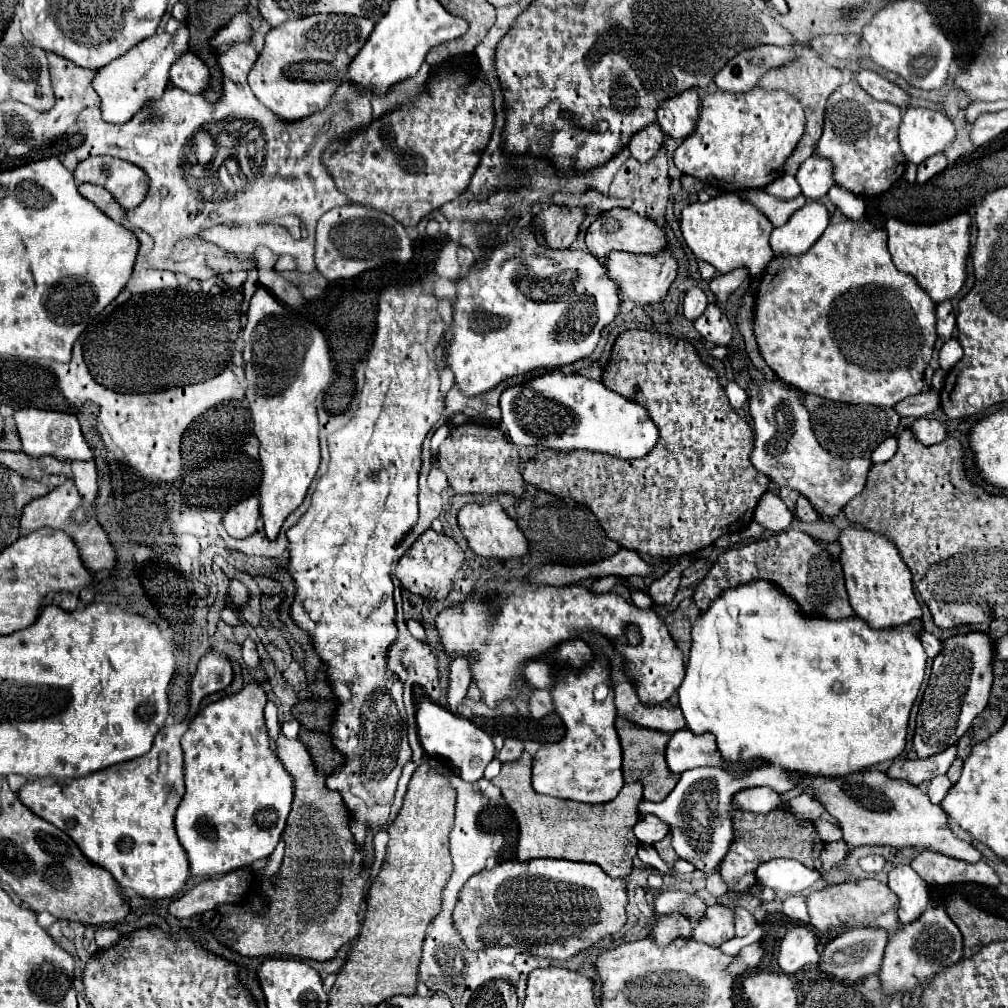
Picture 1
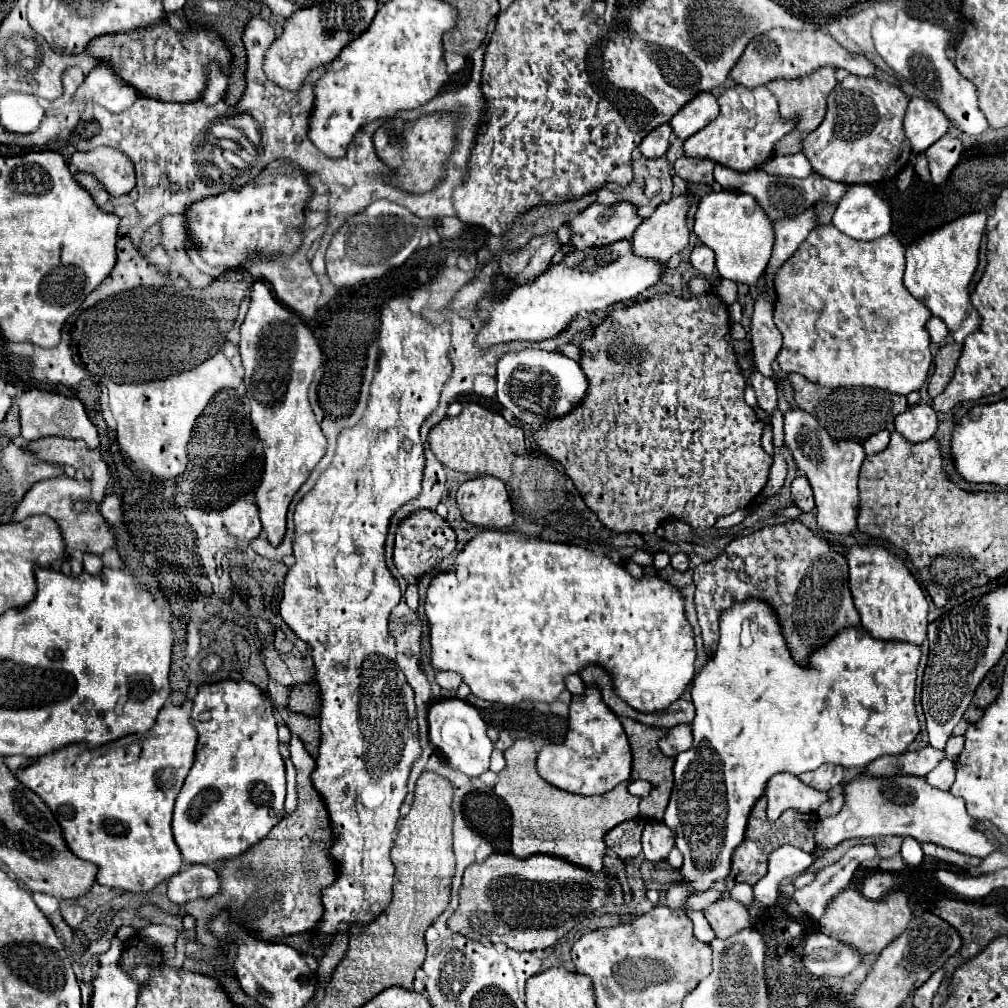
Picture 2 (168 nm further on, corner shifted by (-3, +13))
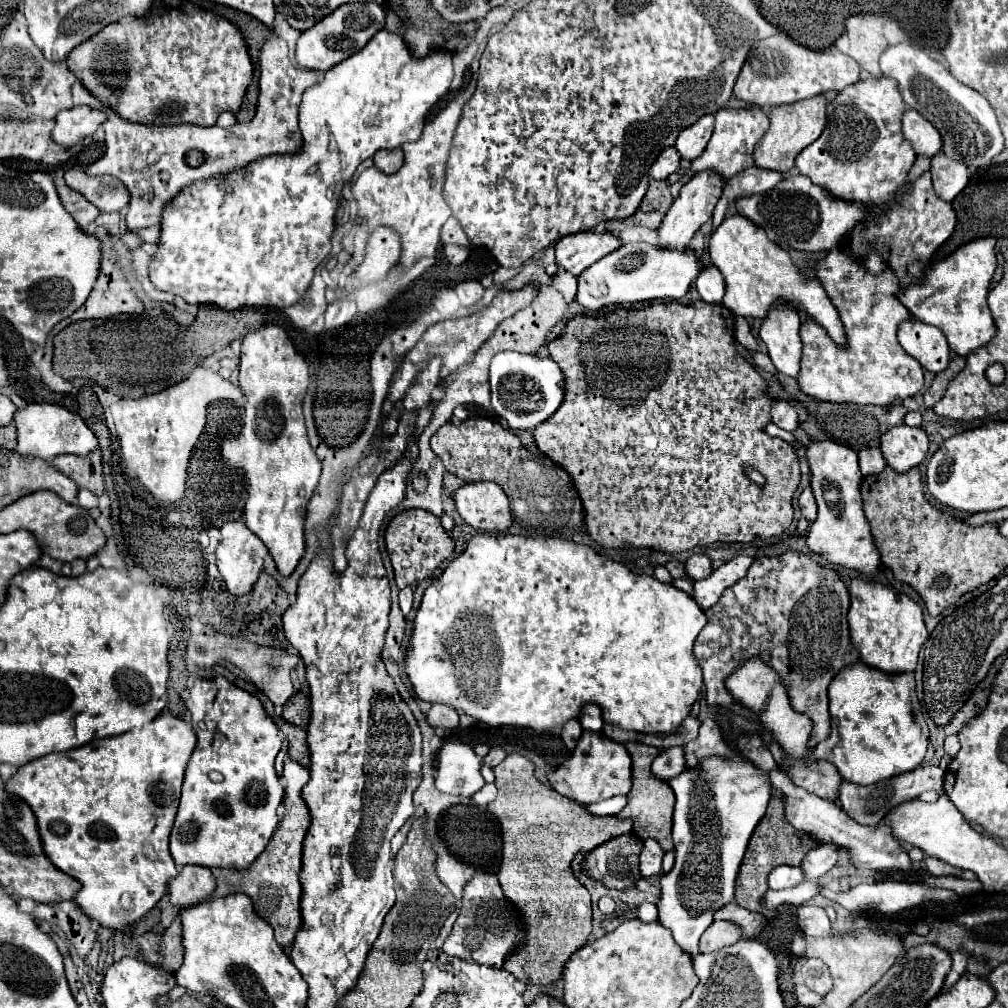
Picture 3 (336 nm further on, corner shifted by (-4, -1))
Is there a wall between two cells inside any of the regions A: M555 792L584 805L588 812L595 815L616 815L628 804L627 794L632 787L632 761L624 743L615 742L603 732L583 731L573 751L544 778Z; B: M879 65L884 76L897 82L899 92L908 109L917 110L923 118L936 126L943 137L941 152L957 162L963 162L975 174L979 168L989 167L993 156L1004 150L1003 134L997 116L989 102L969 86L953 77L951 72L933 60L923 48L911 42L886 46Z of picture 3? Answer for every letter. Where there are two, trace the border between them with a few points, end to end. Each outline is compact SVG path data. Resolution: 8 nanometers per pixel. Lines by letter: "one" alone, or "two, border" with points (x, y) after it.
A: two, border (626, 795), (617, 794), (613, 797), (584, 805)
B: one

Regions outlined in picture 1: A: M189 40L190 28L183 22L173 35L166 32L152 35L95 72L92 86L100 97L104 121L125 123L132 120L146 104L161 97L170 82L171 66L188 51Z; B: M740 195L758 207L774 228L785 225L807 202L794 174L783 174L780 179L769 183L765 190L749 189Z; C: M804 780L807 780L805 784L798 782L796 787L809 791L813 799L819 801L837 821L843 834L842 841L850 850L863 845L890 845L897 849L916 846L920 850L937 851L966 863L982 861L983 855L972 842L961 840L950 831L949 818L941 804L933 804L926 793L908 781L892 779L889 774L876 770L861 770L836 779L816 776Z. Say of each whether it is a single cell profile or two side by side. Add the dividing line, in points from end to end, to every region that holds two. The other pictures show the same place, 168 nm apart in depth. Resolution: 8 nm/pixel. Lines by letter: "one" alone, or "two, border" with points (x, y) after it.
A: one
B: two, border (765, 190), (768, 194), (780, 200), (792, 199), (802, 194)
C: one

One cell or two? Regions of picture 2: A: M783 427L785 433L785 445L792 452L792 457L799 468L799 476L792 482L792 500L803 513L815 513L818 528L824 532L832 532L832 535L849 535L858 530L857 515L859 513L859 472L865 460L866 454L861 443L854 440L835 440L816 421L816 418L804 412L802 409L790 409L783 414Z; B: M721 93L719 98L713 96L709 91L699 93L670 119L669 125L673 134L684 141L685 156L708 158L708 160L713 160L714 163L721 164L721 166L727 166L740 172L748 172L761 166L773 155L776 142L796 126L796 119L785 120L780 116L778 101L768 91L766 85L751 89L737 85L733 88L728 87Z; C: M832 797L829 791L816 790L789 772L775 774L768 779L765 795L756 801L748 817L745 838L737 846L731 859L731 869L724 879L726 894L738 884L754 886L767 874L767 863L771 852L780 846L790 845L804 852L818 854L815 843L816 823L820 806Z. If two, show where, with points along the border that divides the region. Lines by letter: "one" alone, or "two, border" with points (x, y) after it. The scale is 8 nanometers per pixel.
A: two, border (800, 472), (805, 475), (809, 482), (814, 498), (814, 511)
B: two, border (717, 98), (716, 101), (719, 106), (718, 115), (684, 141)
C: two, border (766, 795), (766, 816), (770, 820), (775, 819), (788, 808), (816, 813)

